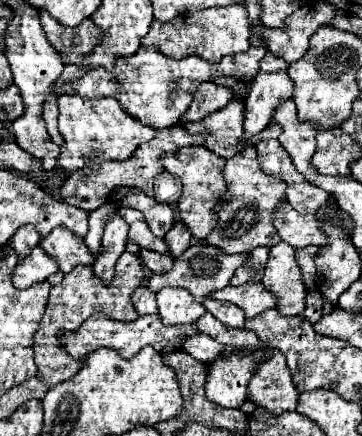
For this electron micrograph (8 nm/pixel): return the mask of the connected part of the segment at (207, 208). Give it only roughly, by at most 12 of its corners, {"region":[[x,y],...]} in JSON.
{"region":[[203,146],[163,156],[183,182],[179,218],[199,240],[223,202],[221,156]]}

